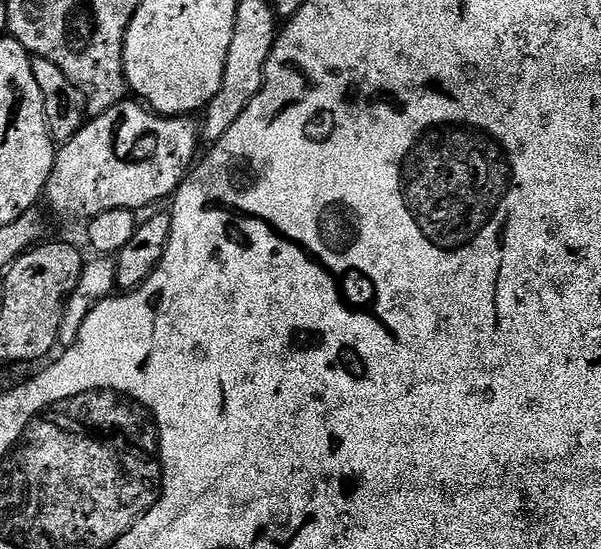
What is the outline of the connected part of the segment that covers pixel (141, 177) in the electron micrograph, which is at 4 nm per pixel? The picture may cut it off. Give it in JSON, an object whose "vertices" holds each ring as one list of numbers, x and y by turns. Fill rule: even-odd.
{"vertices":[[140,101,114,105,106,113,89,118,83,129,57,150,56,164,48,178,46,203,48,199,53,213,64,219,87,221,110,209,136,211,142,205,167,200,189,174,197,158,196,142,199,144,201,139,195,118,157,115]]}

